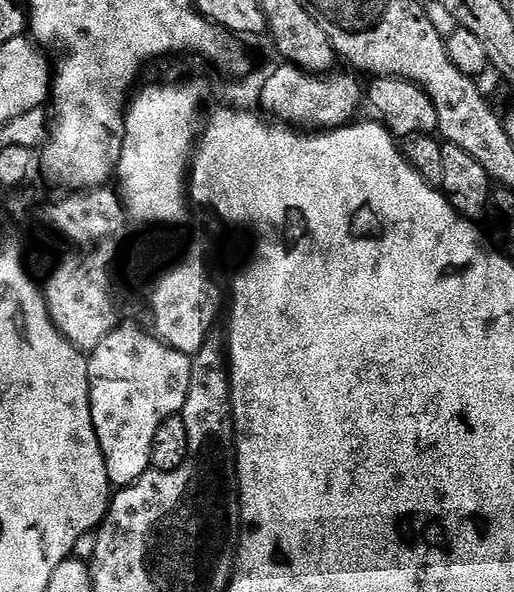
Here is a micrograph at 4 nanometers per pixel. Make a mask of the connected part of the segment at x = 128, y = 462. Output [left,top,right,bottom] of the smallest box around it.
[87,325,192,489]

